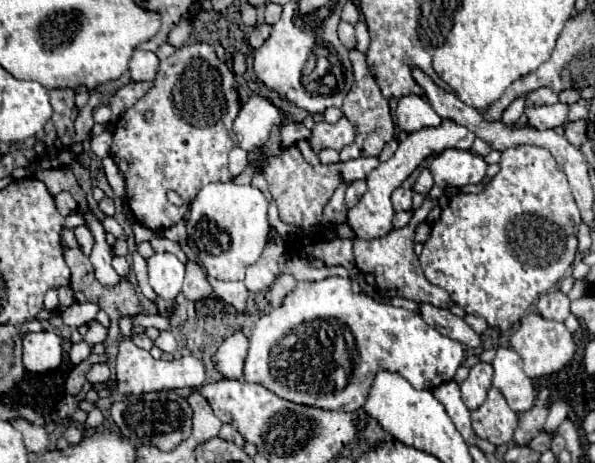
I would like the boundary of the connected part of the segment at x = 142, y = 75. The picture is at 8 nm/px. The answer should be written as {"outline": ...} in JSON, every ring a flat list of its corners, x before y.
{"outline":[[136,49,130,59,132,81,152,81,158,73,158,57,152,51]]}

